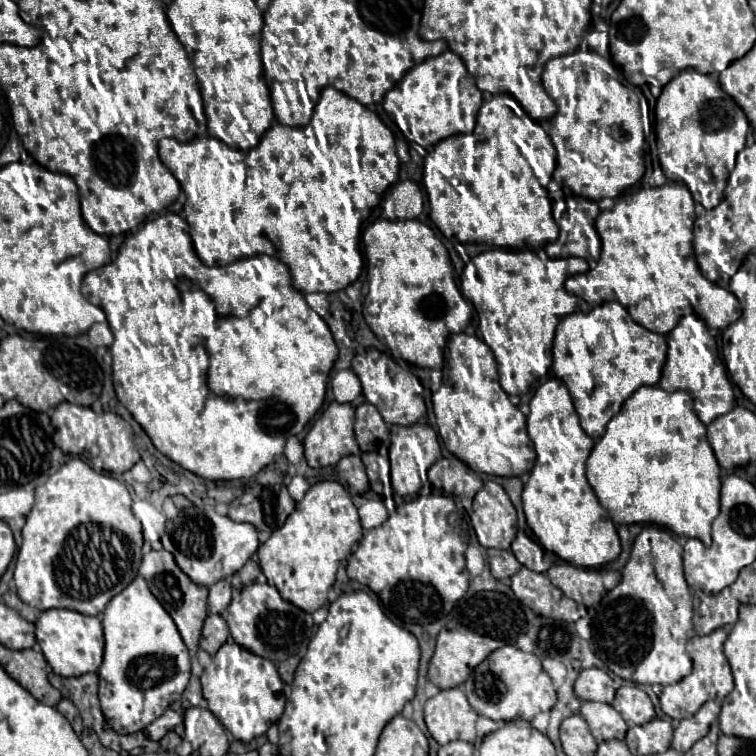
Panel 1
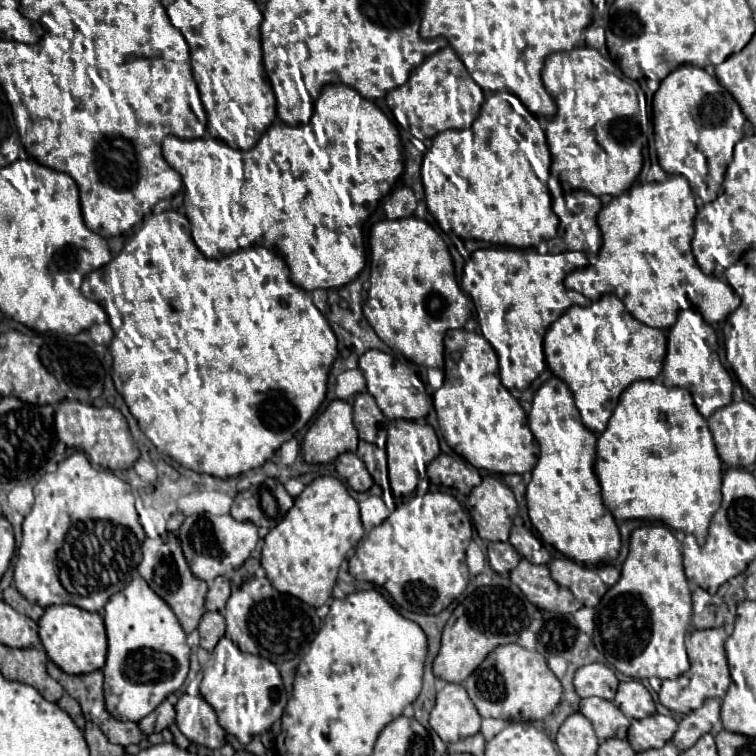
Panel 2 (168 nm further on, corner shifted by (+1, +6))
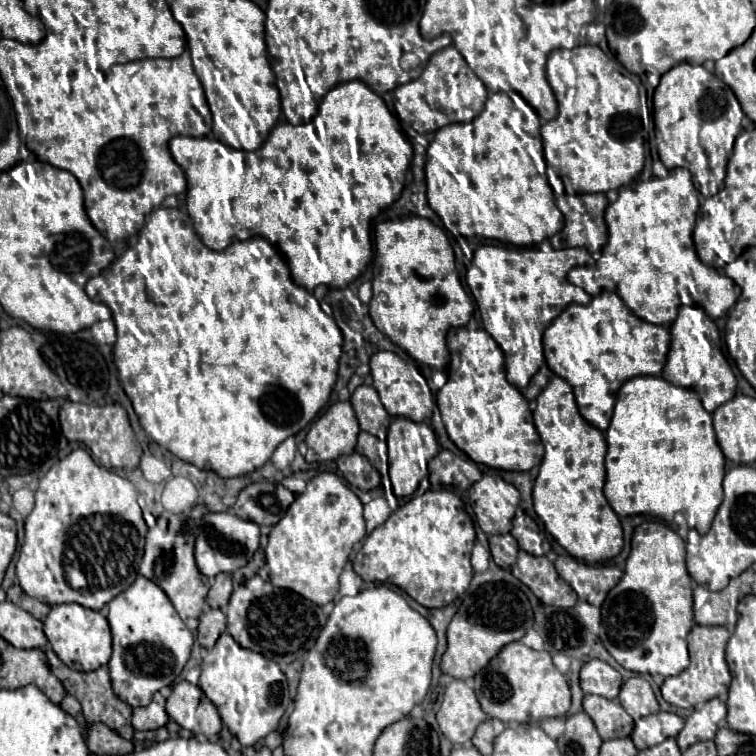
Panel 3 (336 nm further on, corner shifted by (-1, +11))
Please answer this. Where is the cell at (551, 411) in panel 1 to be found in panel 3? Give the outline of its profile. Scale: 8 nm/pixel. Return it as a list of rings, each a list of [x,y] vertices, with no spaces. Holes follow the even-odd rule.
[[[553,376],[551,382],[543,388],[543,392],[537,398],[537,408],[533,412],[535,428],[541,436],[541,442],[545,446],[545,456],[539,468],[539,476],[533,486],[533,504],[537,516],[543,520],[547,532],[577,560],[583,560],[587,564],[603,564],[611,558],[615,558],[623,548],[623,530],[617,516],[601,516],[603,508],[607,506],[607,498],[603,496],[603,484],[605,484],[605,454],[607,454],[607,442],[605,434],[591,424],[583,420],[579,414],[577,402],[573,398],[571,386],[559,378]]]

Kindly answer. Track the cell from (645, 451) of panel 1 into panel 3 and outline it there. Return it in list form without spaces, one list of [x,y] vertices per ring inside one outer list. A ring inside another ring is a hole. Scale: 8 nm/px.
[[[637,376],[627,380],[619,394],[615,412],[605,434],[607,440],[607,482],[605,498],[619,516],[649,514],[673,524],[673,514],[681,512],[689,528],[707,534],[711,520],[723,502],[723,476],[725,476],[725,456],[717,444],[711,414],[703,408],[699,394],[691,388],[679,388],[659,376]]]

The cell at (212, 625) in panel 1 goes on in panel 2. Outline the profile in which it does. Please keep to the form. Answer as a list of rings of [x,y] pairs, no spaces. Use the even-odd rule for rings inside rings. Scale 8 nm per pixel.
[[[207,611],[203,617],[201,617],[201,623],[199,623],[199,635],[201,635],[201,647],[205,651],[213,651],[217,641],[225,635],[225,619],[221,613],[211,613]]]

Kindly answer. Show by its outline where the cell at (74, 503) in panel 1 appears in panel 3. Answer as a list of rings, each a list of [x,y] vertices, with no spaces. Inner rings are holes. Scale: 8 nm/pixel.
[[[83,448],[73,450],[63,459],[51,457],[44,464],[50,468],[39,478],[35,508],[25,518],[25,540],[19,549],[16,564],[19,584],[27,596],[49,606],[75,602],[89,610],[101,610],[117,594],[127,590],[139,576],[147,534],[147,524],[137,504],[139,490],[127,478],[121,478],[115,469],[97,466]]]

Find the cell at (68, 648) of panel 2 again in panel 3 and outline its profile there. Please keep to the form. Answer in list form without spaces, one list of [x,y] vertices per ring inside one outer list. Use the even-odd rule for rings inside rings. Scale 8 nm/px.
[[[79,604],[51,606],[51,612],[45,618],[45,636],[55,654],[73,670],[91,672],[105,666],[111,658],[111,630],[107,618],[101,612],[83,608]]]

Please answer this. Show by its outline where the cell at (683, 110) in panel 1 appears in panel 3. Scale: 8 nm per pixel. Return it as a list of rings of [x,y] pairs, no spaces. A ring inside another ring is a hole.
[[[687,62],[677,64],[675,68],[671,68],[669,72],[665,72],[661,76],[661,82],[655,88],[651,116],[654,122],[648,131],[650,156],[653,161],[656,161],[656,155],[661,156],[660,161],[669,170],[679,168],[679,166],[687,168],[695,180],[695,186],[699,188],[699,192],[703,196],[713,196],[723,186],[727,162],[729,162],[729,156],[733,152],[733,142],[741,132],[743,116],[745,114],[743,114],[735,94],[715,74],[707,72],[703,66],[695,66],[695,64],[687,64]]]

